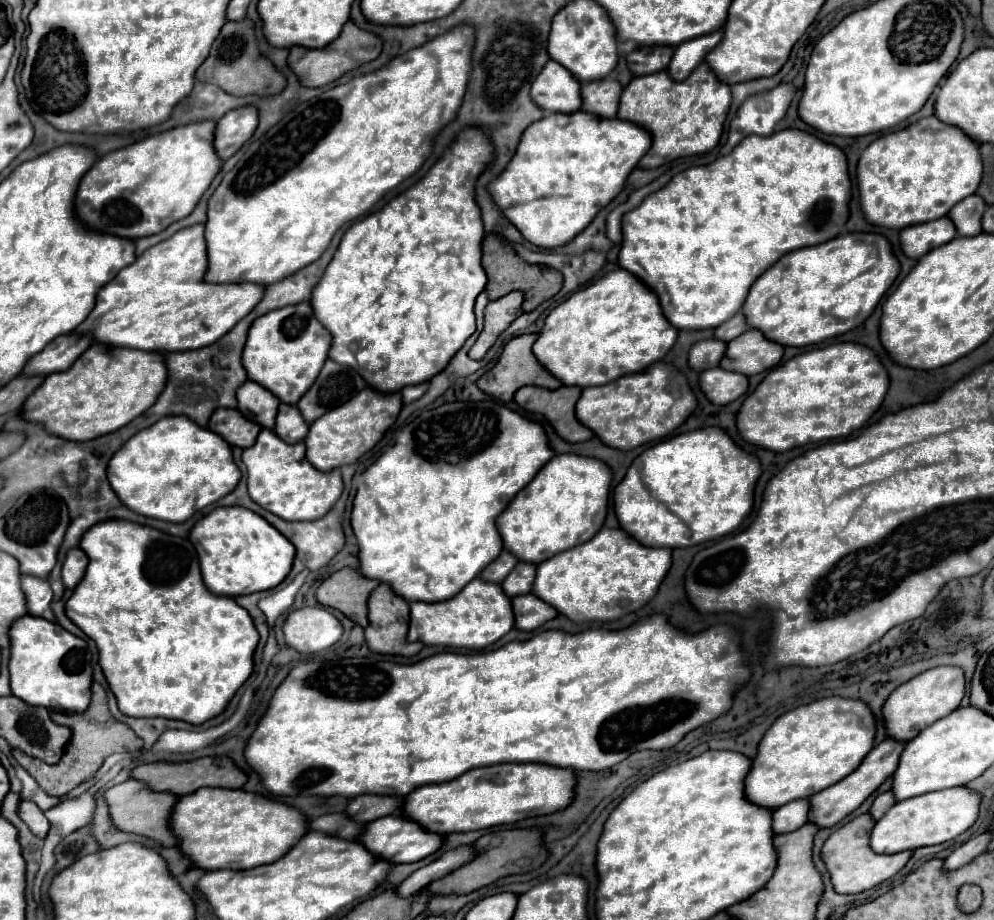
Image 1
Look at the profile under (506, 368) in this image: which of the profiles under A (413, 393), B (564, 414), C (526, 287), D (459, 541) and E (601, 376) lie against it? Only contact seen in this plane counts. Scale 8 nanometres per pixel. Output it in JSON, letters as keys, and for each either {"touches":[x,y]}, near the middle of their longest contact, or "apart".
{"A":"apart","B":{"touches":[538,387]},"C":"apart","D":{"touches":[497,399]},"E":{"touches":[541,362]}}

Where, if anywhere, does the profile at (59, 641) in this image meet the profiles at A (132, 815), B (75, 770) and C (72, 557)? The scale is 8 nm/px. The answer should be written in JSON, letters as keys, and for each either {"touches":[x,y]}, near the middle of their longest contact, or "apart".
{"A":"apart","B":{"touches":[76,712]},"C":"apart"}

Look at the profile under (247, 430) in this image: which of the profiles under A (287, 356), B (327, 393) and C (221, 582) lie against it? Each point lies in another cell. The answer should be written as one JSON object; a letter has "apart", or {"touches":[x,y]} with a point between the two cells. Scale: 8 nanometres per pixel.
{"A":"apart","B":"apart","C":"apart"}

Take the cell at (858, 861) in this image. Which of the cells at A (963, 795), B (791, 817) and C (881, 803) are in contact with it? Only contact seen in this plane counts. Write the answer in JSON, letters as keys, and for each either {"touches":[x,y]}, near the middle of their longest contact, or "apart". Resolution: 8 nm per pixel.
{"A":{"touches":[881,853]},"B":"apart","C":{"touches":[871,817]}}

